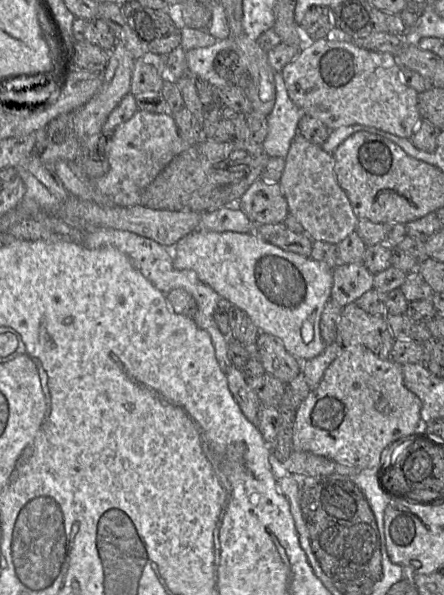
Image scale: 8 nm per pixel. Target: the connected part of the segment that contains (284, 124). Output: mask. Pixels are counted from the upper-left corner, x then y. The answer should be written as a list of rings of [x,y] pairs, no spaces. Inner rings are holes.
[[[282,71],[274,74],[276,100],[267,116],[268,133],[262,147],[269,157],[285,158],[304,113],[289,98]]]

